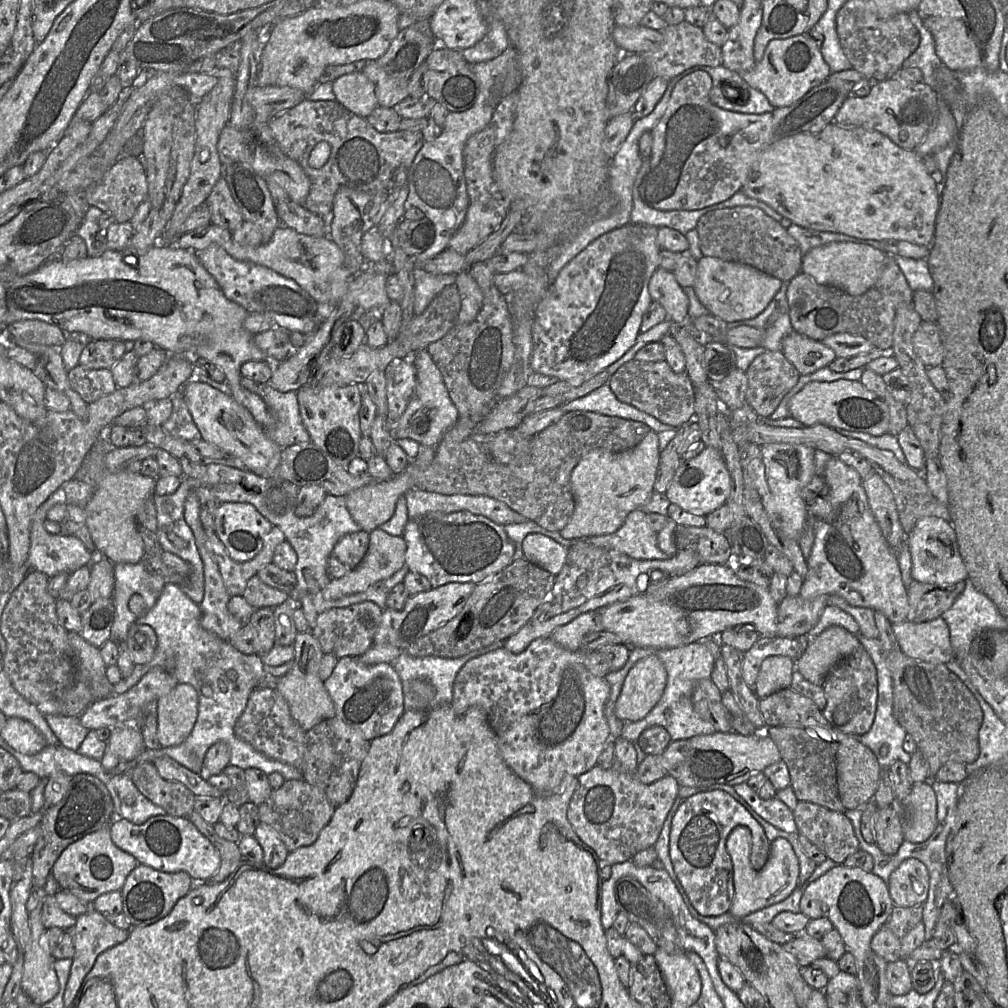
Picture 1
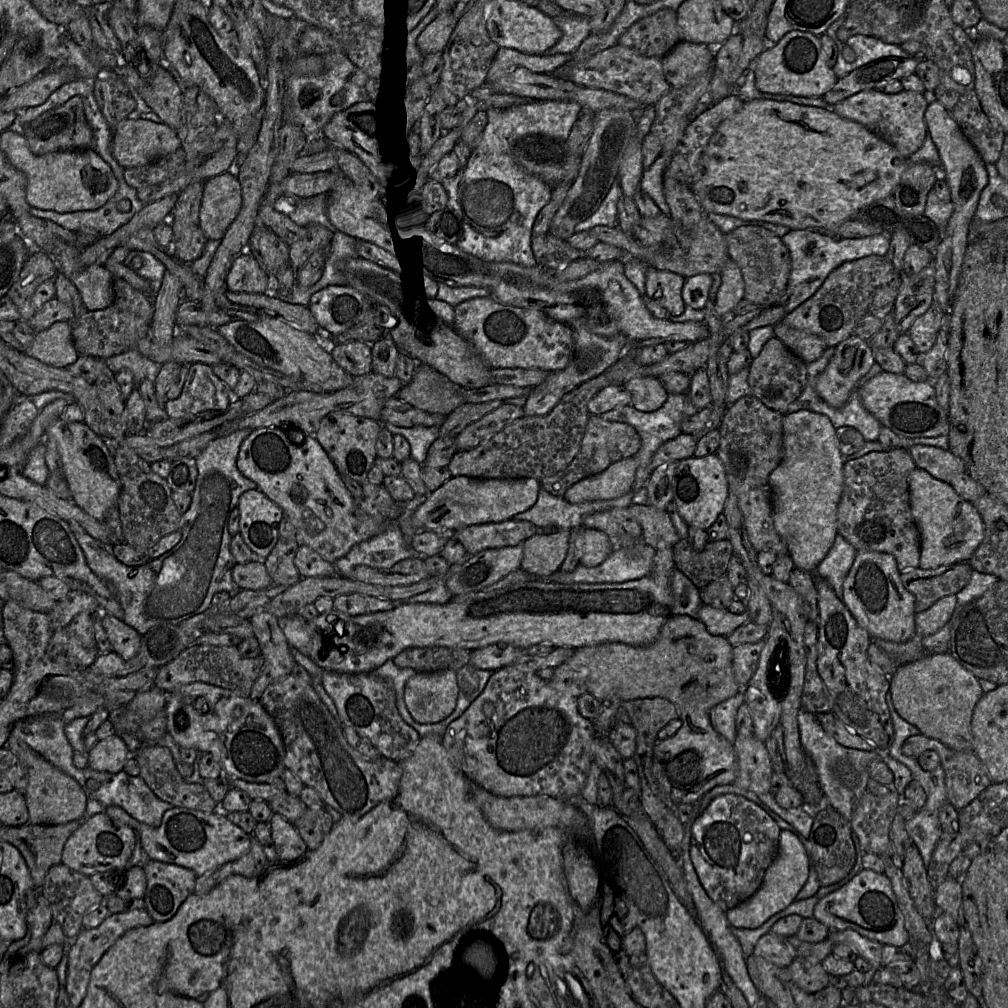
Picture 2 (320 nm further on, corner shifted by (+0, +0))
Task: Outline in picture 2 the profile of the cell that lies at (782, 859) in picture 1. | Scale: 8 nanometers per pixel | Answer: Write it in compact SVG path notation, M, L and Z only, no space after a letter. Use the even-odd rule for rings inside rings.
M782 830L778 853L767 869L761 887L752 897L726 912L729 923L733 927L741 929L756 929L762 926L770 917L787 908L795 900L808 876L809 860L802 842L795 833Z

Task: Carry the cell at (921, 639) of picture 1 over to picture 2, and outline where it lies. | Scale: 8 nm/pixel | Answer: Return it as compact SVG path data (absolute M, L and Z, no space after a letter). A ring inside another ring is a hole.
M956 595L938 600L926 611L916 613L914 617L916 635L920 638L937 633L951 619L957 607Z

